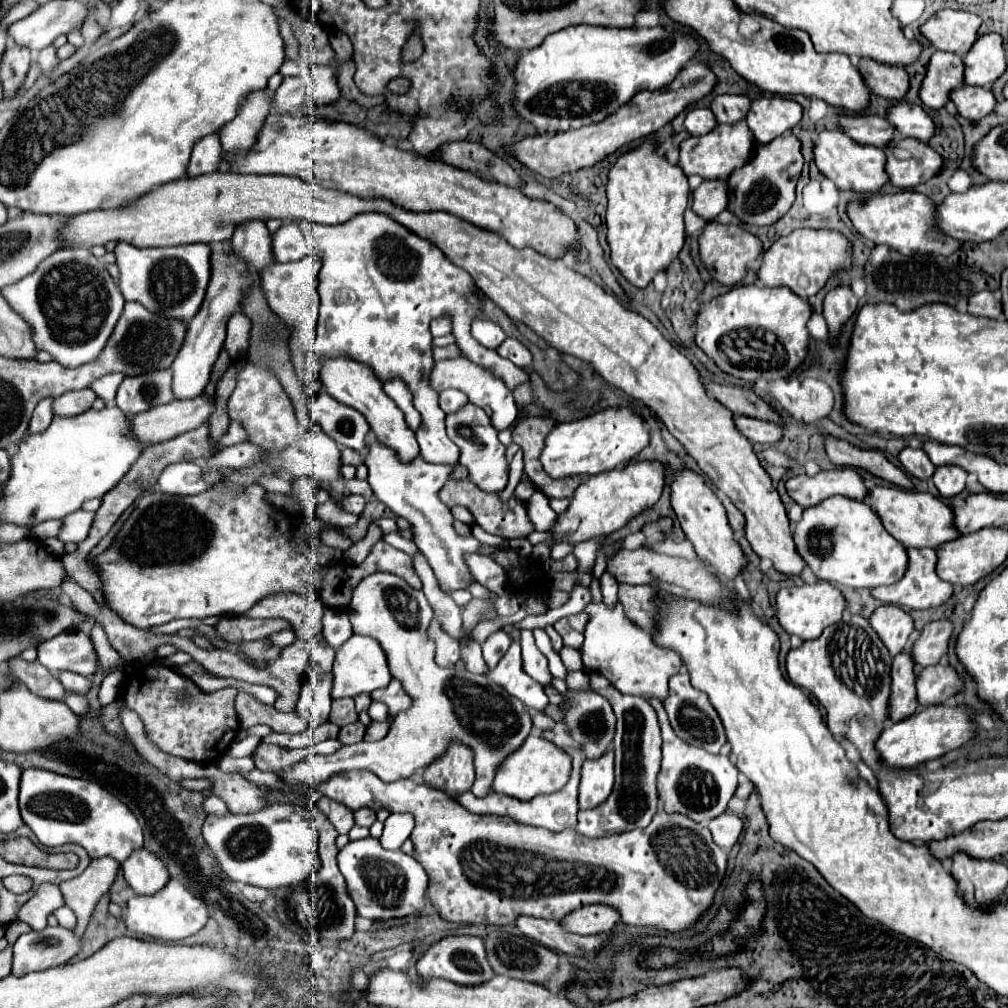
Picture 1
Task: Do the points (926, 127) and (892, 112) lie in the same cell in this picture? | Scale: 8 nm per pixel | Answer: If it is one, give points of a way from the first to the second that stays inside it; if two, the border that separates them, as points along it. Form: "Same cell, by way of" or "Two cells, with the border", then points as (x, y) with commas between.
Same cell, by way of (926, 125)

